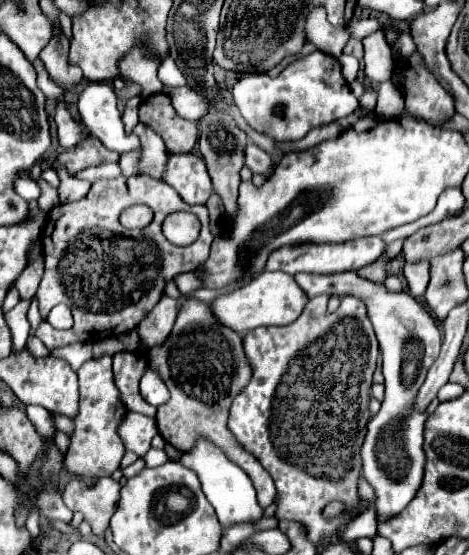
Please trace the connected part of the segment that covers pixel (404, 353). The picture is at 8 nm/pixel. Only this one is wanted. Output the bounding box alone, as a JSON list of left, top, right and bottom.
[295,272,441,518]

